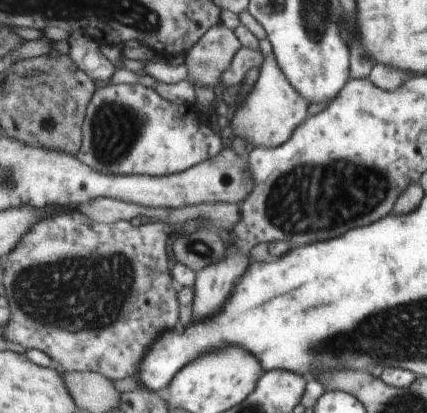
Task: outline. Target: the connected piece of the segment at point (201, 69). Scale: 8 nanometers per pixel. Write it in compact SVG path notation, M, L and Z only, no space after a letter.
M224 24L208 29L189 50L185 64L189 68L188 80L193 84L219 85L222 71L241 47L234 31Z

